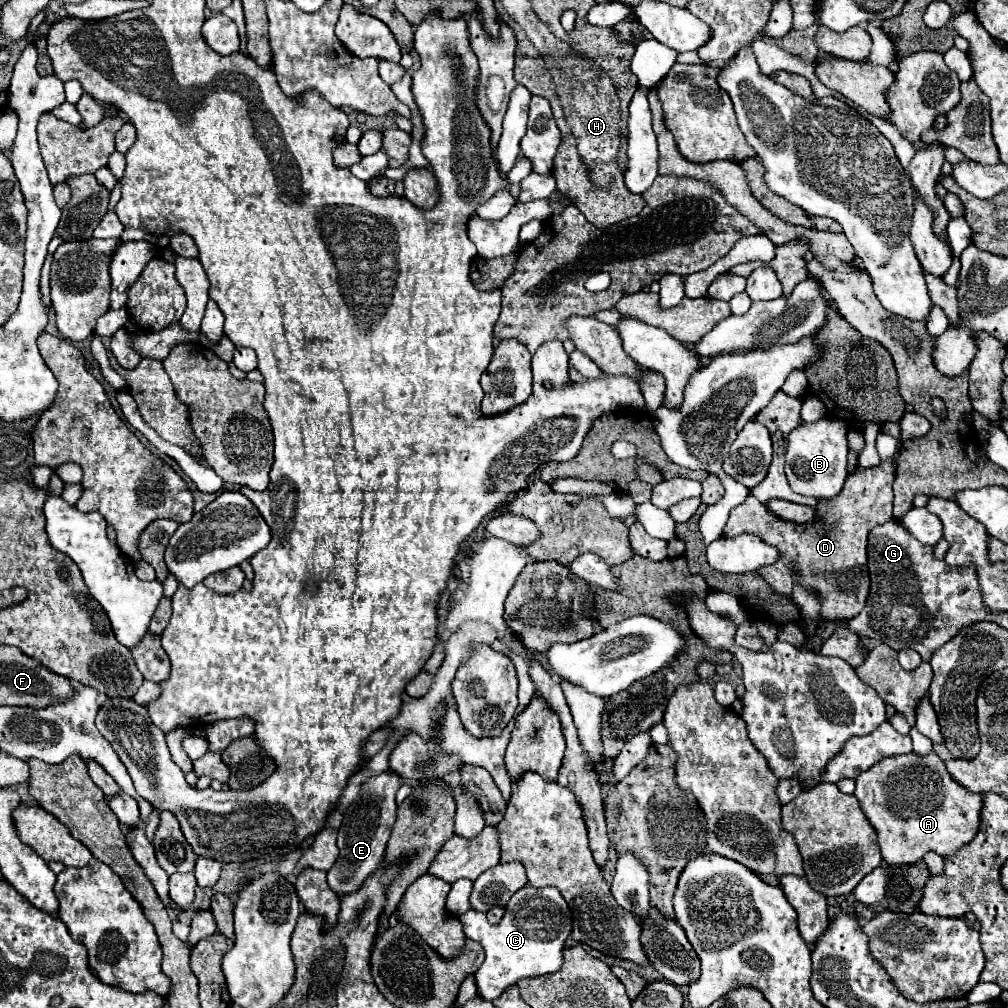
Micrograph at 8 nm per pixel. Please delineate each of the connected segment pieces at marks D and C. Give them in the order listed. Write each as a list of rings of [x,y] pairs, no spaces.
[[[892,460],[882,462],[874,468],[858,468],[848,474],[846,484],[834,500],[820,500],[816,506],[816,516],[808,524],[794,524],[774,516],[764,504],[760,504],[752,494],[744,504],[730,512],[724,526],[724,536],[754,534],[766,544],[780,550],[776,564],[758,568],[758,574],[770,584],[772,590],[790,598],[794,586],[794,570],[798,582],[820,600],[818,618],[808,626],[800,626],[806,636],[814,634],[822,620],[844,620],[846,614],[860,614],[870,592],[870,574],[866,566],[866,536],[874,524],[884,524],[892,518],[892,482],[894,468]]]
[[[530,884],[520,888],[510,898],[500,924],[488,924],[486,916],[476,910],[468,910],[466,914],[462,914],[460,922],[464,926],[466,938],[482,944],[486,952],[486,960],[476,972],[478,994],[484,1000],[498,998],[504,988],[516,984],[520,978],[556,972],[562,964],[564,942],[572,932],[570,910],[562,894],[552,886],[534,888]]]

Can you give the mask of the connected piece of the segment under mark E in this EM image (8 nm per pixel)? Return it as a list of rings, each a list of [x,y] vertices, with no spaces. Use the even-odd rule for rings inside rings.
[[[386,770],[372,776],[360,786],[360,794],[344,812],[342,826],[338,830],[338,862],[328,870],[328,884],[336,894],[348,894],[362,886],[368,874],[372,874],[384,858],[386,842],[396,820],[396,792],[402,784],[402,776]]]

